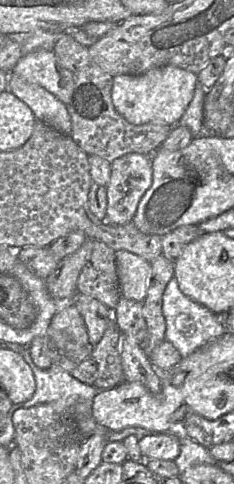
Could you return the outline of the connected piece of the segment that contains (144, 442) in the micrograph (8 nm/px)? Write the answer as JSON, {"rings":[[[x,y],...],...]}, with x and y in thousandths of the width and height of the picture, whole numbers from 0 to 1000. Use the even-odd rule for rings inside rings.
{"rings":[[[692,893],[620,899],[594,905],[590,919],[611,950],[744,952],[769,934],[765,895]]]}

